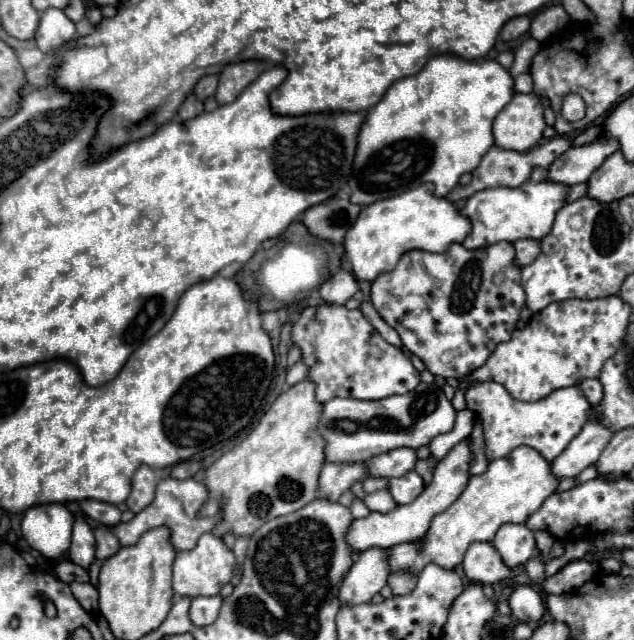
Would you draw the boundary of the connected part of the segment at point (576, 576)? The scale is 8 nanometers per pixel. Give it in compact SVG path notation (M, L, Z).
M574 560L566 564L556 576L544 578L542 588L544 592L560 594L560 592L574 592L580 588L580 584L586 584L594 574L598 572L598 564L592 564L588 560Z

